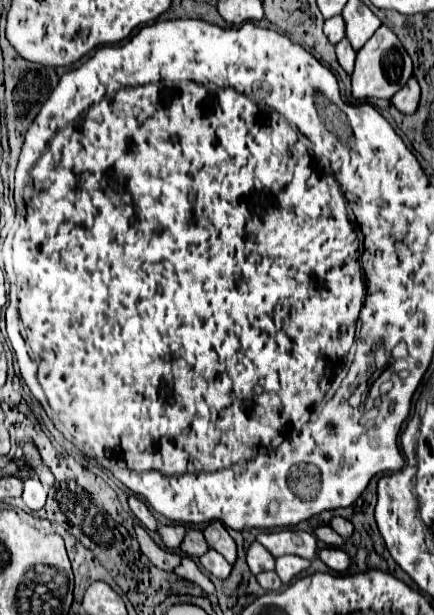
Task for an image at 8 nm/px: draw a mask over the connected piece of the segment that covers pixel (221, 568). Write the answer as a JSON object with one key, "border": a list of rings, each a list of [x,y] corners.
{"border":[[[208,549],[208,553],[204,553],[200,557],[200,563],[202,563],[202,567],[206,571],[216,575],[218,579],[226,579],[230,575],[230,571],[232,571],[232,565],[218,551],[214,551],[214,549]]]}

